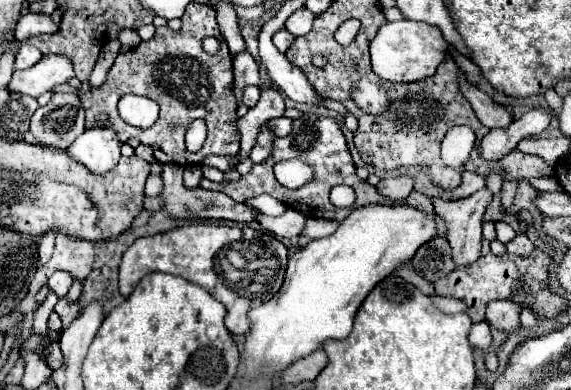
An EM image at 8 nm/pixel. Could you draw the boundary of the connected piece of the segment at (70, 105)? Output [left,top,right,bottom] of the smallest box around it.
[30,92,84,148]

